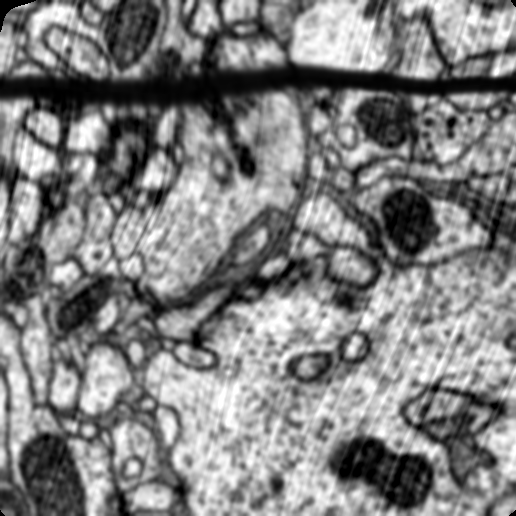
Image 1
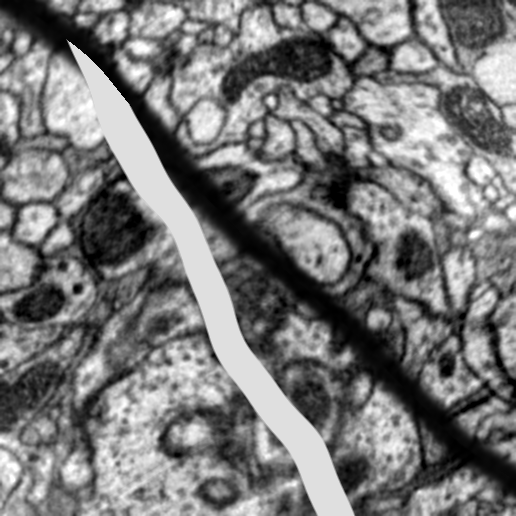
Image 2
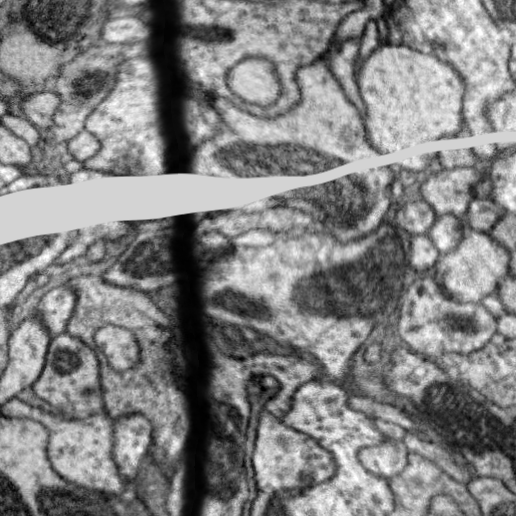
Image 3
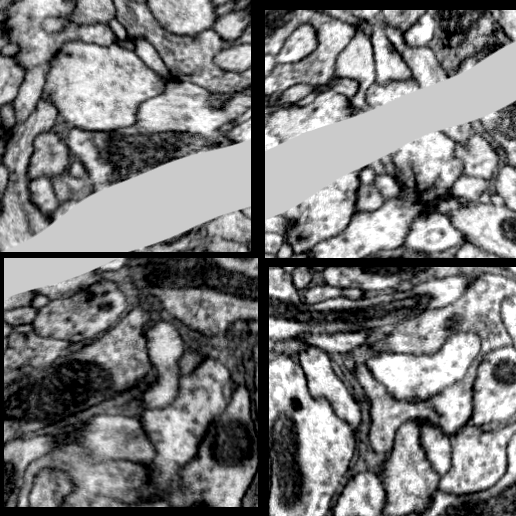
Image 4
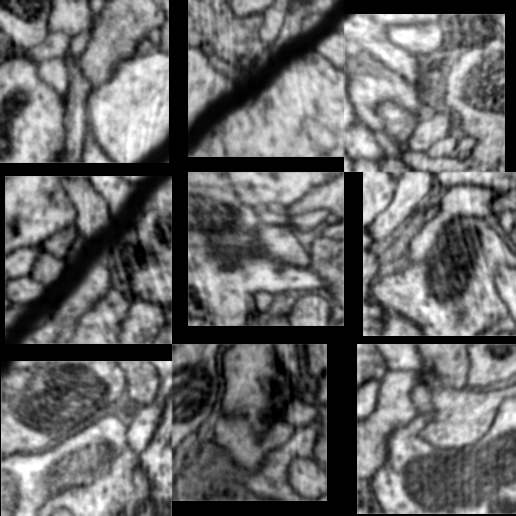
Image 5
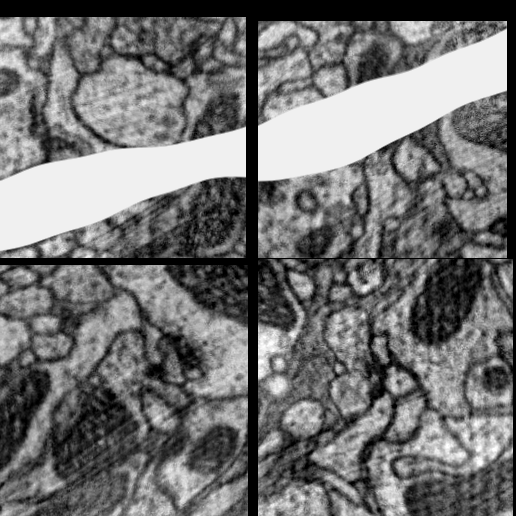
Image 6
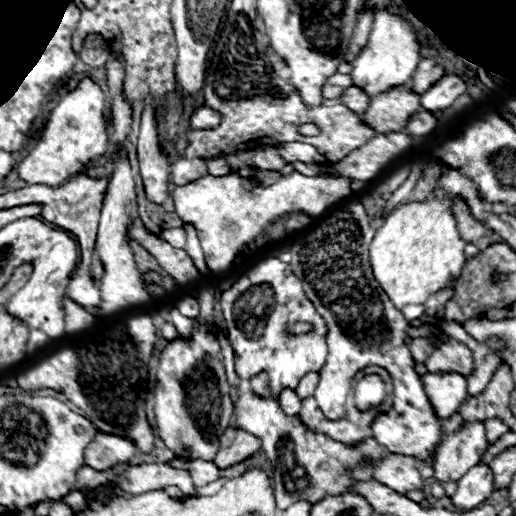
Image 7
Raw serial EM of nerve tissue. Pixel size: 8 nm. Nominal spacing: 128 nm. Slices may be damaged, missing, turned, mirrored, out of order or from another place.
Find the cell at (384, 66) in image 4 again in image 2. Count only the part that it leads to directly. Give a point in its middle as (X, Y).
(348, 45)

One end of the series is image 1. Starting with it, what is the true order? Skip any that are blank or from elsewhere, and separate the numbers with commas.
1, 2, 3, 4, 5, 6, 7

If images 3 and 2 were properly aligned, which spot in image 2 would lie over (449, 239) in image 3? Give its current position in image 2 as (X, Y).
(46, 230)

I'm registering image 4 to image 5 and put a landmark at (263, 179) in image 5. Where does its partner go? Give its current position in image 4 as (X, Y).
(281, 237)

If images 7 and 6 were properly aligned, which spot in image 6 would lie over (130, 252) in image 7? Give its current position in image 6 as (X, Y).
(329, 398)

